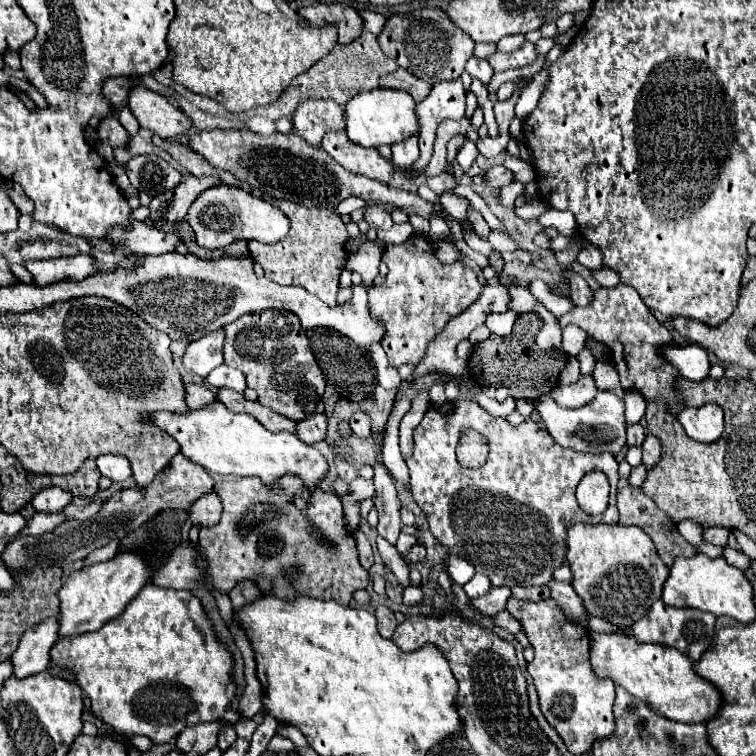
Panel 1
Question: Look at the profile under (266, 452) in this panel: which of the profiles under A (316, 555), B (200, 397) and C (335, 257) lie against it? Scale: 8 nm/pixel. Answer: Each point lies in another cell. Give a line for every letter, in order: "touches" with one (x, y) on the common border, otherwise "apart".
A: touches (250, 476)
B: touches (202, 407)
C: apart

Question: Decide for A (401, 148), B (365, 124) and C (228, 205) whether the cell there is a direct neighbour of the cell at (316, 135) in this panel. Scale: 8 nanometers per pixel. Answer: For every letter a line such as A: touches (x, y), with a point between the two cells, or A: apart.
A: apart
B: touches (342, 118)
C: apart

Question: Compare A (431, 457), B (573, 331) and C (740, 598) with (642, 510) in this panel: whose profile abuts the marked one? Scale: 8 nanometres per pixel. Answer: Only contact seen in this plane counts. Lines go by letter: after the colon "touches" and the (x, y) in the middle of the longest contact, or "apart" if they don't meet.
A: touches (617, 506)
B: apart
C: touches (682, 556)

